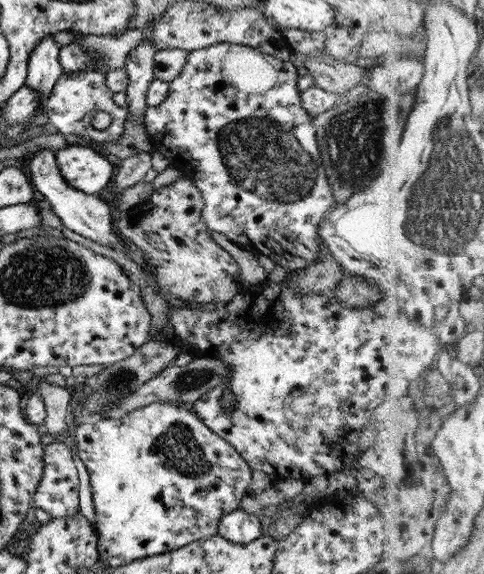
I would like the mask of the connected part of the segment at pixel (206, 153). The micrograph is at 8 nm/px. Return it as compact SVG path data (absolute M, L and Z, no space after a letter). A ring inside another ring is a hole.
M221 42L187 53L180 74L168 82L163 102L142 114L144 130L155 152L191 179L203 199L200 218L208 230L220 232L255 256L267 256L292 273L316 258L316 228L334 208L316 145L313 118L302 105L291 60L281 60L250 46Z

